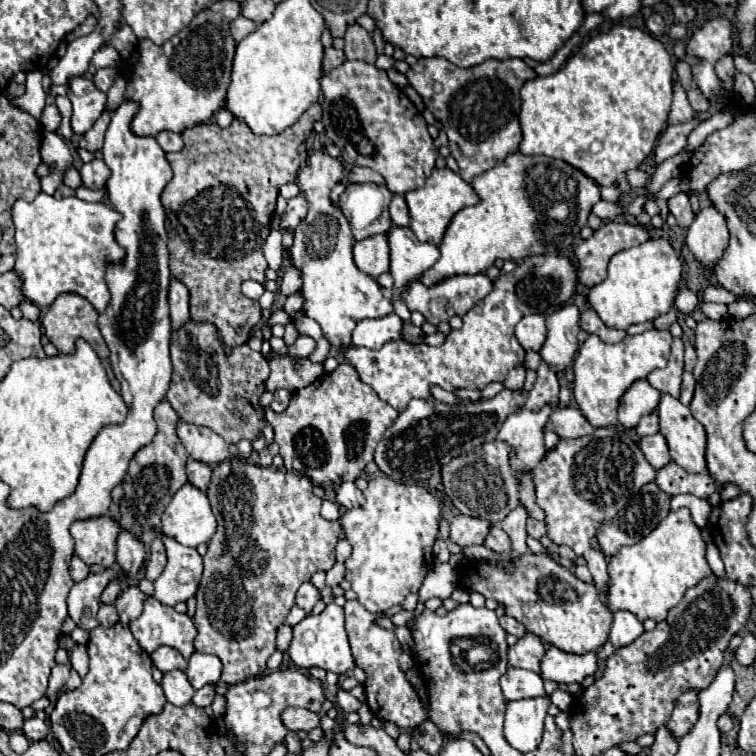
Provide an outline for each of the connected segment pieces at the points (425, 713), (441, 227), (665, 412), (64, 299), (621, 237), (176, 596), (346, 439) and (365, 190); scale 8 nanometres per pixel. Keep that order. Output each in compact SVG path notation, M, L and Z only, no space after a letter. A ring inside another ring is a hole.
M347 601L345 603L345 631L351 643L353 659L355 665L361 667L367 673L365 681L365 697L369 709L383 721L391 721L401 729L415 729L419 723L429 721L429 707L423 705L407 681L405 673L399 669L399 655L401 655L401 645L395 639L393 631L387 631L375 623L375 619L381 619L381 613L371 613L367 611L359 601Z
M445 167L445 169L435 169L421 189L405 193L405 201L407 201L409 213L411 213L409 227L413 229L417 239L433 243L433 245L439 245L441 237L443 237L443 233L445 233L445 229L447 229L449 221L451 221L451 217L457 211L461 211L463 207L477 205L479 197L477 197L477 193L473 191L473 187L467 181L463 181L457 173L453 173L449 167Z
M661 395L659 403L659 431L665 435L671 451L671 459L685 471L703 473L707 471L705 447L707 433L703 425L691 415L689 407L681 405L671 395Z
M67 293L67 295L59 295L55 299L55 303L47 309L47 313L43 315L41 319L41 325L45 329L45 335L47 339L65 355L71 355L75 353L75 339L85 339L93 349L95 353L101 357L101 359L107 359L109 357L109 349L105 345L105 339L97 327L97 311L93 309L93 305L79 297L79 295L73 295L73 293Z
M613 221L603 223L589 239L585 239L575 249L579 283L587 287L601 283L607 277L607 263L615 253L641 245L649 239L651 235L639 225Z
M161 535L161 539L167 549L167 567L155 579L153 597L163 605L175 607L195 595L203 573L203 563L201 555L193 547L185 547L171 537Z
M341 363L333 373L325 373L315 383L295 391L283 413L267 409L265 417L275 431L285 469L309 477L313 485L323 487L331 497L331 491L337 491L343 481L355 481L357 473L363 473L367 463L373 461L383 431L395 423L399 413L381 401L349 363Z
M361 183L361 185L347 185L347 189L343 191L343 195L339 197L339 209L343 211L343 215L347 217L353 237L357 241L379 235L379 233L387 233L391 229L391 217L387 219L387 209L389 209L389 201L391 201L393 193L387 189L387 195L383 191L383 185L373 185L373 183Z

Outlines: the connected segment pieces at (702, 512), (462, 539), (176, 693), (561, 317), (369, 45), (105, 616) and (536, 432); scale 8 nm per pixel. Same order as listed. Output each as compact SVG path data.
M677 495L671 497L671 511L677 511L681 507L687 507L691 511L691 517L695 521L697 527L705 527L709 513L711 513L711 505L705 499L699 499L695 495Z
M457 515L451 521L451 541L461 545L461 547L469 547L469 545L481 545L485 535L489 533L491 523L483 521L483 519L473 519L467 515Z
M183 671L165 673L163 681L161 681L161 687L165 691L167 701L173 703L173 705L179 705L179 707L191 703L193 693L195 693L195 689L191 687L191 683L189 683L189 679Z
M565 305L547 317L547 341L543 343L541 357L553 371L563 371L575 357L579 347L579 309Z
M353 23L351 27L347 27L343 39L345 39L343 53L345 53L347 59L375 63L375 59L377 59L375 45L373 45L373 39L369 37L369 33L363 27L359 27L357 23Z
M103 603L103 605L99 607L97 619L101 621L103 627L111 627L111 625L115 625L115 623L119 621L119 615L117 615L117 611L115 611L115 605L105 605L105 603Z
M545 405L537 413L521 409L515 415L509 415L499 429L497 439L509 443L515 451L515 457L511 459L511 467L515 473L523 469L533 471L533 467L543 459L543 425L547 423L551 411L553 409L549 405Z

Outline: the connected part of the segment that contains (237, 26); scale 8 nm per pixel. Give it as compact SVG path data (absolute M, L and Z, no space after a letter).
M239 15L233 23L231 23L231 35L233 35L233 39L235 41L241 41L243 37L247 37L251 31L255 31L257 29L257 25L251 21L251 19L247 19L247 17L243 17L243 15Z

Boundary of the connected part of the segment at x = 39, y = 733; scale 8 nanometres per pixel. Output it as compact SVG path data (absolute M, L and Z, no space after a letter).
M31 717L23 725L23 733L25 733L25 737L29 741L41 741L45 737L45 733L47 733L47 725L39 717Z

